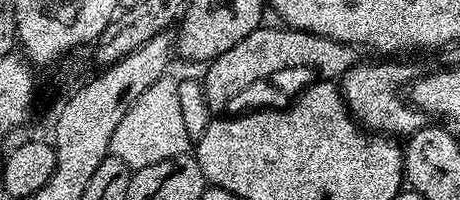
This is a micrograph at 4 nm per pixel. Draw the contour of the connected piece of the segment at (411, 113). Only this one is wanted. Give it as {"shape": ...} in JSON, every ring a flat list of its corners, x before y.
{"shape":[[405,60,377,61,381,62,358,61,357,65,340,78,341,94,345,98,349,113,366,131,376,132,381,136,408,136,413,131,430,125,430,115,418,110,403,97,403,88,421,77,422,67,417,67,413,62,401,62]]}

